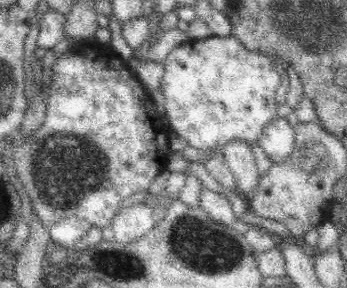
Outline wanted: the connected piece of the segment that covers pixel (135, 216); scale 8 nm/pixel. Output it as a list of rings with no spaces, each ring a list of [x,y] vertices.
[[[145,203],[132,205],[113,217],[110,228],[114,230],[113,240],[118,244],[128,245],[140,241],[155,228],[152,209]]]

